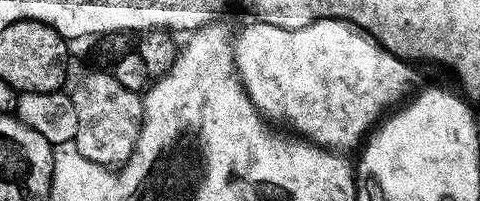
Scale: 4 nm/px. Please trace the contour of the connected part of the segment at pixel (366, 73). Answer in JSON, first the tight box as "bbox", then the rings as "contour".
{"bbox":[232,19,418,153],"contour":[[[320,19],[303,29],[279,29],[275,25],[253,21],[250,27],[245,27],[238,33],[237,39],[234,38],[232,44],[234,62],[237,64],[238,74],[241,76],[245,91],[249,94],[249,99],[257,106],[257,110],[274,124],[282,125],[281,123],[286,123],[293,130],[290,132],[297,132],[304,138],[307,138],[310,143],[316,143],[318,147],[338,153],[349,153],[353,146],[356,148],[368,136],[369,132],[380,124],[386,114],[392,112],[406,97],[412,96],[415,88],[418,86],[417,71],[413,68],[416,66],[412,62],[391,54],[386,47],[379,45],[368,33],[359,30],[354,23],[349,23],[346,19]]]}

